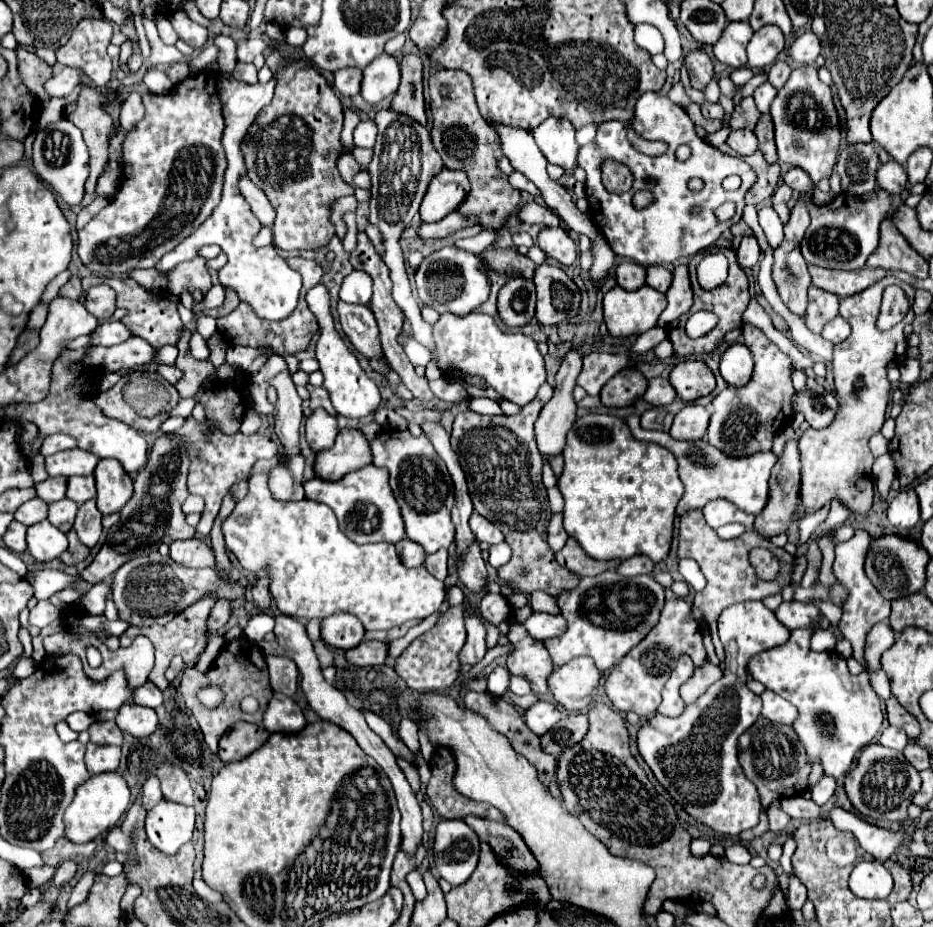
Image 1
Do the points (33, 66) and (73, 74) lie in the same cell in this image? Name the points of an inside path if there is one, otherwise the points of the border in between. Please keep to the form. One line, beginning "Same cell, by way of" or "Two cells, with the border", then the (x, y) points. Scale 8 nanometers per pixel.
Two cells, with the border (52, 98), (45, 91), (44, 84), (54, 75), (56, 69)

